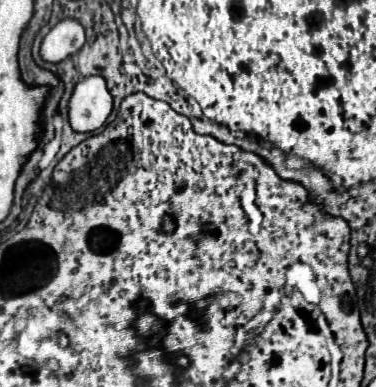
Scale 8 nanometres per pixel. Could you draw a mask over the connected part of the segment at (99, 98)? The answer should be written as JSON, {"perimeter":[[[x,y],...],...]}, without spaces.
{"perimeter":[[[103,76],[83,78],[69,100],[69,124],[75,132],[99,130],[113,110],[113,96]]]}

